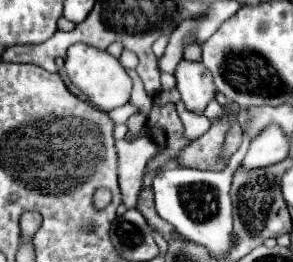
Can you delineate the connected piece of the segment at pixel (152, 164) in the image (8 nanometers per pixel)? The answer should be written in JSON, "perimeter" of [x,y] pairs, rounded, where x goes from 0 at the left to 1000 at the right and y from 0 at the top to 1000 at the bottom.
{"perimeter":[[[526,393],[512,431],[498,439],[498,469],[485,477],[471,523],[512,523],[519,538],[532,538],[539,561],[532,592],[498,630],[498,660],[553,645],[573,615],[601,615],[608,584],[635,553],[648,553],[648,538],[628,523],[621,462],[587,393]]]}

